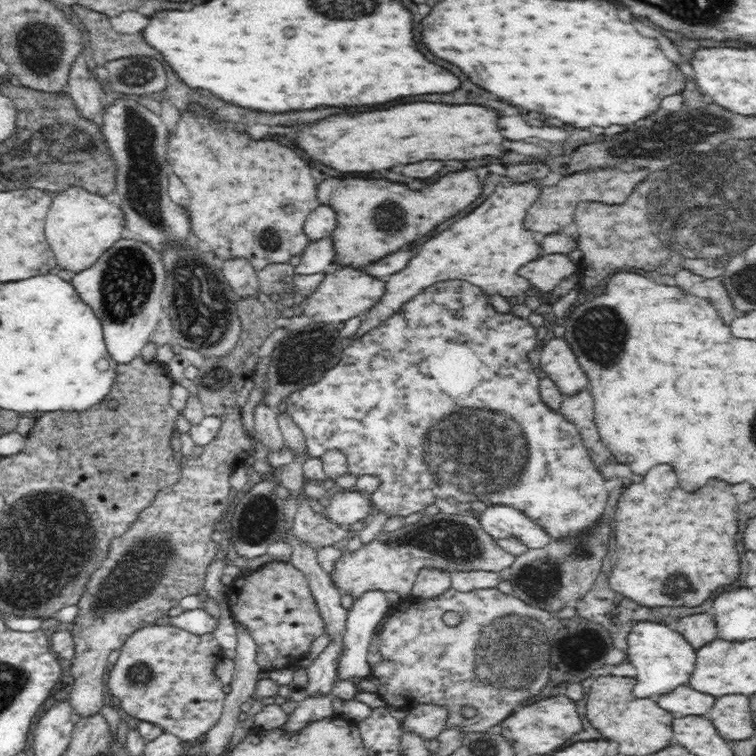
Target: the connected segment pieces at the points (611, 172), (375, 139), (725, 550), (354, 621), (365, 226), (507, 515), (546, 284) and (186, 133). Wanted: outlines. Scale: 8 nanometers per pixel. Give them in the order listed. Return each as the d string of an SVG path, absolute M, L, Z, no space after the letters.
M600 168L596 172L584 172L586 176L572 176L564 182L558 182L556 185L547 186L542 190L542 196L532 208L529 208L526 224L530 224L530 228L534 228L539 235L544 236L550 233L558 232L562 228L566 228L568 224L572 224L577 205L580 202L596 202L604 203L610 206L620 206L624 204L632 192L636 190L647 178L648 174L652 174L652 170L648 168L648 172L626 172L626 170L618 170L618 168Z
M414 102L414 104L398 104L386 110L370 110L358 114L334 114L318 124L290 124L288 132L280 136L300 150L304 150L314 160L320 160L324 166L330 166L338 172L372 172L380 168L392 168L400 164L412 164L420 160L472 160L484 156L498 156L500 150L500 134L492 126L494 114L480 106L446 106L446 104L430 104L430 102Z
M654 468L654 472L650 472L650 476L644 476L642 484L634 484L630 486L624 496L620 498L620 502L616 504L616 520L614 522L614 530L616 530L616 556L618 556L618 566L614 566L612 574L610 574L610 588L614 593L620 594L622 598L634 602L636 606L644 606L644 608L662 608L662 606L678 606L678 608L696 608L702 606L706 600L714 600L714 596L722 596L722 592L726 592L726 588L734 588L734 582L740 578L742 570L740 570L740 552L738 552L738 520L736 520L736 512L738 512L738 504L734 500L734 496L730 494L730 486L722 484L722 482L714 482L708 484L706 488L702 488L702 492L696 494L684 494L676 482L676 476L672 472L672 468Z
M368 591L355 599L350 611L347 612L346 630L342 634L341 649L335 658L336 681L352 682L371 677L371 668L368 665L368 646L376 626L384 620L384 614L390 607L386 594L380 591Z
M476 170L444 174L438 180L430 180L426 188L410 188L410 184L394 184L390 180L330 178L320 184L320 196L324 204L332 204L338 210L338 226L332 236L337 266L364 271L402 246L418 244L426 232L434 232L434 228L446 224L450 216L474 212L482 200L482 182Z
M507 506L486 508L478 519L481 527L497 541L518 540L529 549L538 549L548 546L553 539L542 525Z
M548 254L526 264L521 274L530 281L535 292L549 292L576 274L576 263L564 254Z
M194 118L179 120L176 136L168 144L168 160L174 172L184 180L190 190L188 210L192 214L192 228L198 240L214 248L219 264L226 260L247 260L254 270L263 271L272 264L286 264L292 256L302 254L313 241L304 231L310 212L320 204L318 182L312 178L310 166L290 148L282 148L276 142L254 142L240 134L212 132L208 122L196 122Z

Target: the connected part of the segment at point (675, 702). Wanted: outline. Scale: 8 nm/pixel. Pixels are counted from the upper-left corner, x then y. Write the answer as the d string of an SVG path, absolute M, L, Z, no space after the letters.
M682 686L682 688L676 688L674 692L668 692L666 696L660 696L658 704L660 704L660 708L664 708L668 712L678 714L678 718L706 716L714 708L716 698L710 694L696 692L688 686Z

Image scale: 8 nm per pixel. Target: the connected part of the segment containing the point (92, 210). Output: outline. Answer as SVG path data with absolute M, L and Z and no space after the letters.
M80 187L65 190L52 200L46 226L48 240L58 258L58 264L68 270L76 270L72 274L94 264L107 248L121 239L122 229L123 216L116 200L113 197L90 194Z

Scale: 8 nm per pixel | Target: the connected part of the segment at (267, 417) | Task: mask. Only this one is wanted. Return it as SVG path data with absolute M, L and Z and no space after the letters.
M260 403L254 412L254 437L272 454L282 452L285 439L279 430L279 413L270 406Z

